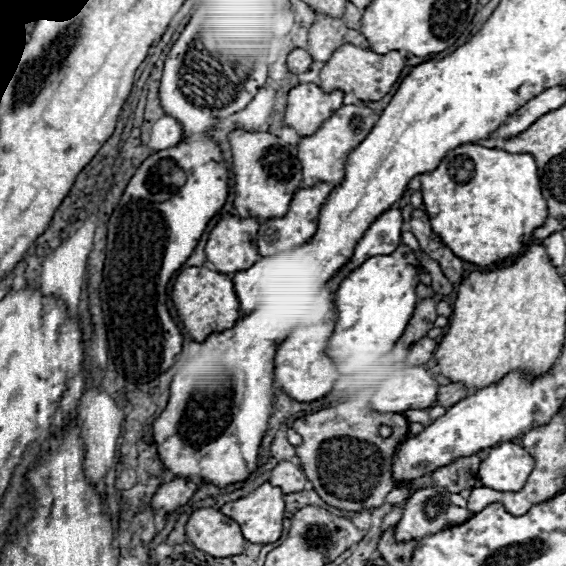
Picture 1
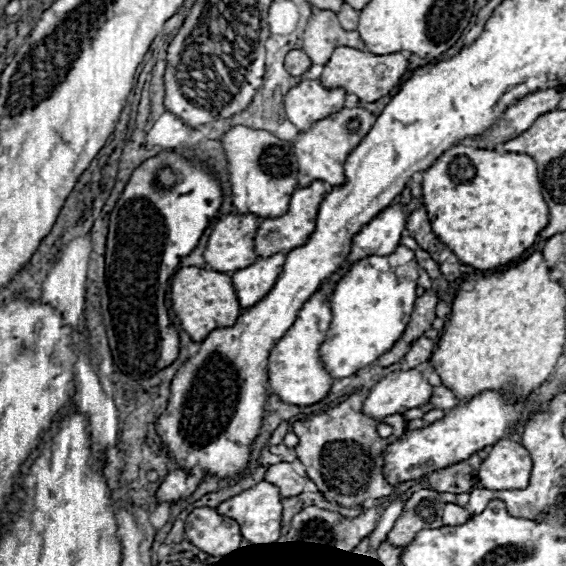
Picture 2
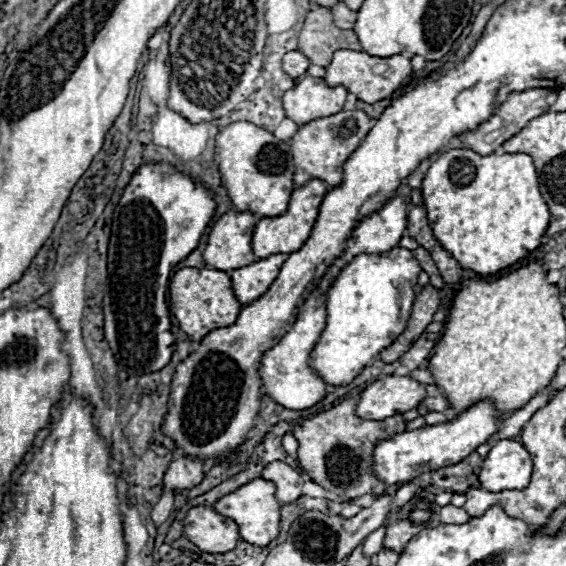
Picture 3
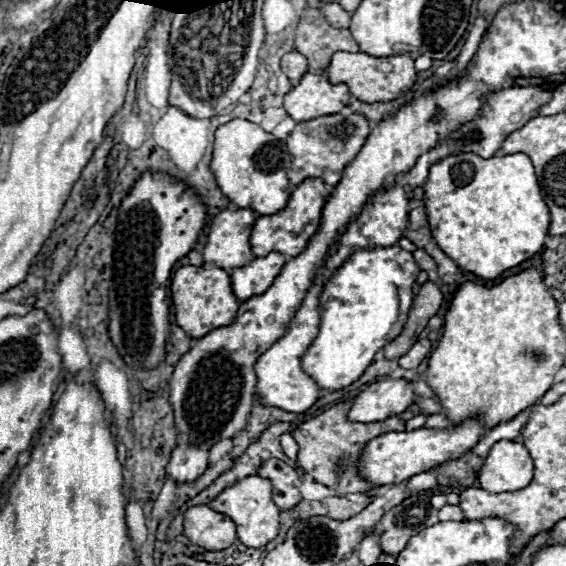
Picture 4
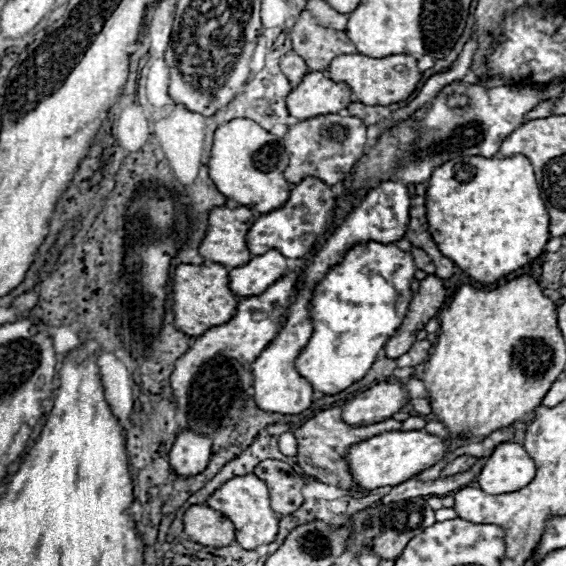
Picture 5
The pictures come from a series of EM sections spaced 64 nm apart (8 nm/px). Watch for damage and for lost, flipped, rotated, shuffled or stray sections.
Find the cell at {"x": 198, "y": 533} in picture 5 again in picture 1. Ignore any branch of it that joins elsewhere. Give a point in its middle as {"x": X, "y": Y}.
{"x": 211, "y": 531}

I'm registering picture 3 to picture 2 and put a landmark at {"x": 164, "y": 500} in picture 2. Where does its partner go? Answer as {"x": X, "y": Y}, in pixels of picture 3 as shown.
{"x": 164, "y": 500}

